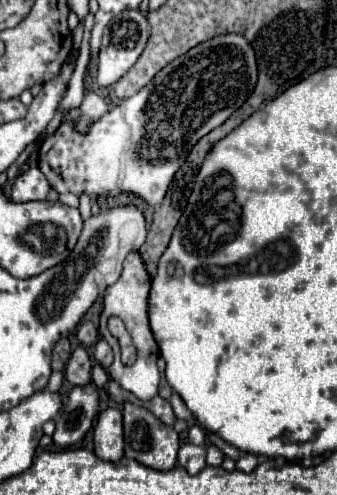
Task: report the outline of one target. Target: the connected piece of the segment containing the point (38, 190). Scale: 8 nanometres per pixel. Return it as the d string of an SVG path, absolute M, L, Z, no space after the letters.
M29 168L27 172L21 172L15 178L11 200L17 204L31 202L31 200L45 200L47 192L49 192L49 182L45 174L39 168Z

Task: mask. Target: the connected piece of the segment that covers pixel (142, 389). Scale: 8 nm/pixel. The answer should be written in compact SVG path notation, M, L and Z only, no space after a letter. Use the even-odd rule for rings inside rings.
M137 252L127 254L125 262L123 262L123 272L119 276L119 280L109 286L105 290L103 296L103 312L101 312L101 336L109 342L109 346L113 348L113 364L109 366L109 378L113 378L123 390L135 394L139 400L151 400L157 394L157 386L159 386L159 370L157 370L157 358L159 358L159 348L157 342L153 338L153 332L149 328L149 318L147 318L147 298L149 298L149 288L151 288L151 276L145 270L145 264L141 260L141 256ZM109 316L119 316L125 322L125 328L133 340L133 346L137 350L137 360L131 366L125 366L121 362L121 352L119 352L119 342L117 338L113 338L109 332L107 324Z

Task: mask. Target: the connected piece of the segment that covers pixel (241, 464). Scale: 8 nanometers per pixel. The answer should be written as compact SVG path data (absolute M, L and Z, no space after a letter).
M245 453L236 461L236 469L245 473L252 472L257 466L257 456L249 453Z

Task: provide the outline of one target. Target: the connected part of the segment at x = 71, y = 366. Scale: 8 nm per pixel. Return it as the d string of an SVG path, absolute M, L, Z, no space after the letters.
M79 346L71 352L71 358L67 360L65 378L73 386L85 386L91 382L91 368L93 368L93 362L91 362L89 352L83 346Z

